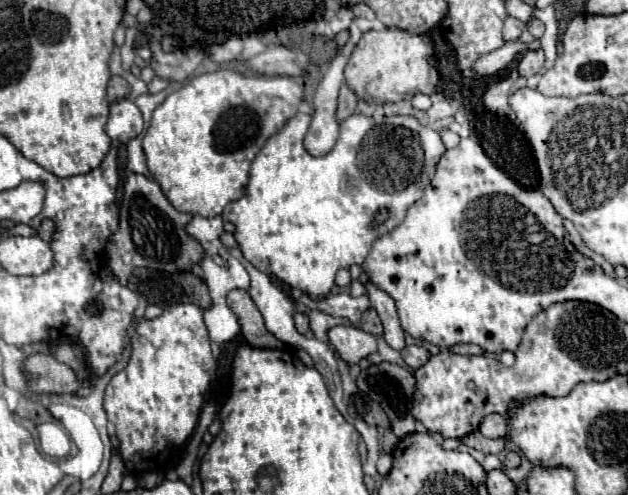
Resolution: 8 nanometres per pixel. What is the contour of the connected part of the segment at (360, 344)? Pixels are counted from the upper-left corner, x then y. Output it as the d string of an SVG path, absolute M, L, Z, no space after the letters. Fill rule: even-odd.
M351 325L331 327L327 331L327 337L329 337L329 345L347 365L355 365L363 357L369 357L371 353L377 351L377 337Z

